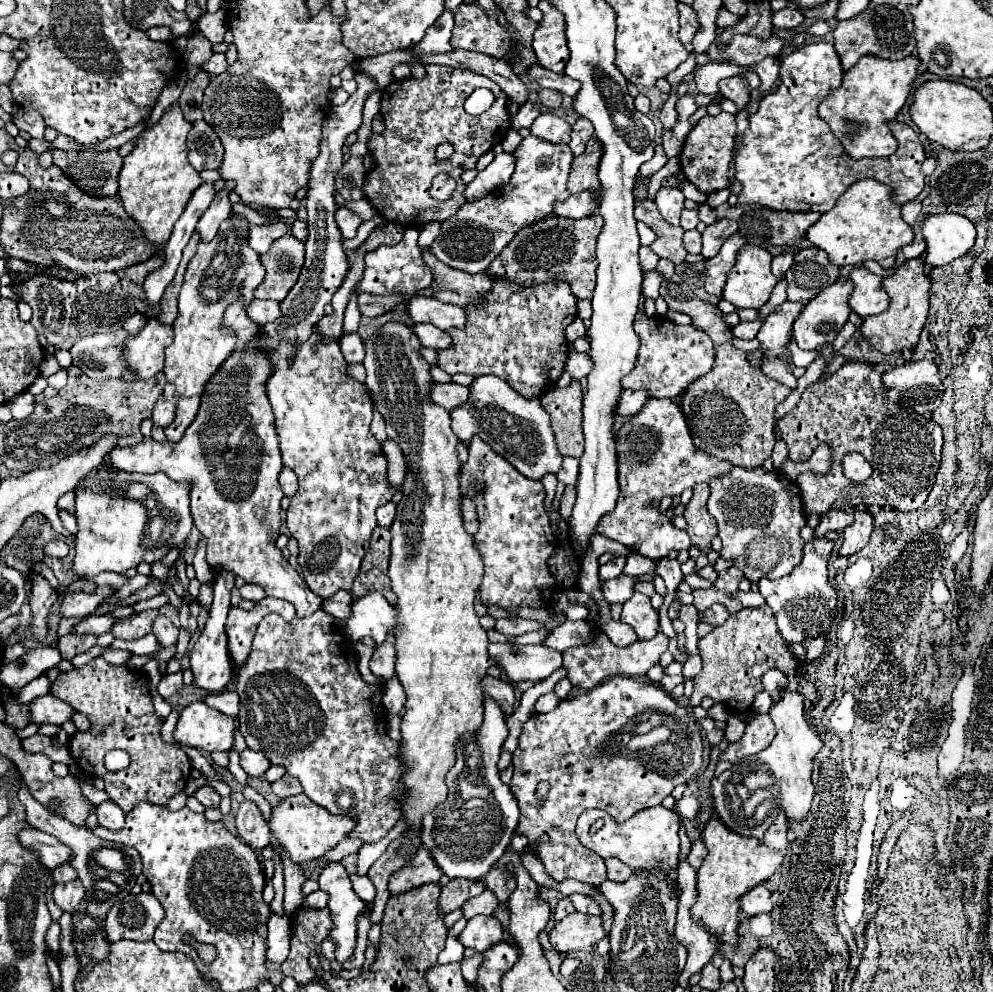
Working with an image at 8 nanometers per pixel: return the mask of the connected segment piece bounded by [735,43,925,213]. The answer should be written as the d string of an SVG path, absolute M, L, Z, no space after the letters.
M831 43L803 45L781 59L781 85L761 99L759 111L749 119L749 129L743 133L737 147L735 177L743 183L739 203L761 203L777 211L825 213L833 209L847 187L859 179L885 183L897 205L913 201L923 191L925 177L921 165L925 161L925 149L919 135L909 125L899 121L889 123L899 143L893 155L855 161L845 153L841 141L833 137L829 125L819 119L817 107L829 89L842 83L842 78L841 59Z

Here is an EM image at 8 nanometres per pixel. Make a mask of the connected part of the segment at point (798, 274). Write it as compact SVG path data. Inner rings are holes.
M819 247L801 249L795 255L793 265L785 273L789 301L807 305L821 289L837 283L839 267L827 259L827 253Z

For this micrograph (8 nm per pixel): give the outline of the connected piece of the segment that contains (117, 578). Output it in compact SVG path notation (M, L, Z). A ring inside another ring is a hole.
M101 573L97 577L93 577L93 581L99 587L113 587L113 589L121 589L125 583L129 583L129 577L117 575L117 573Z

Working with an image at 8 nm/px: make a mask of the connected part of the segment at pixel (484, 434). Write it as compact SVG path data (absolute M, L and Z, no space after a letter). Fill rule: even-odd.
M479 375L469 385L469 399L451 411L451 429L459 441L469 443L475 435L479 435L495 453L503 455L521 475L539 481L545 473L557 473L561 467L561 453L553 443L551 417L543 411L539 399L525 399L517 391L513 391L503 379L495 375Z

